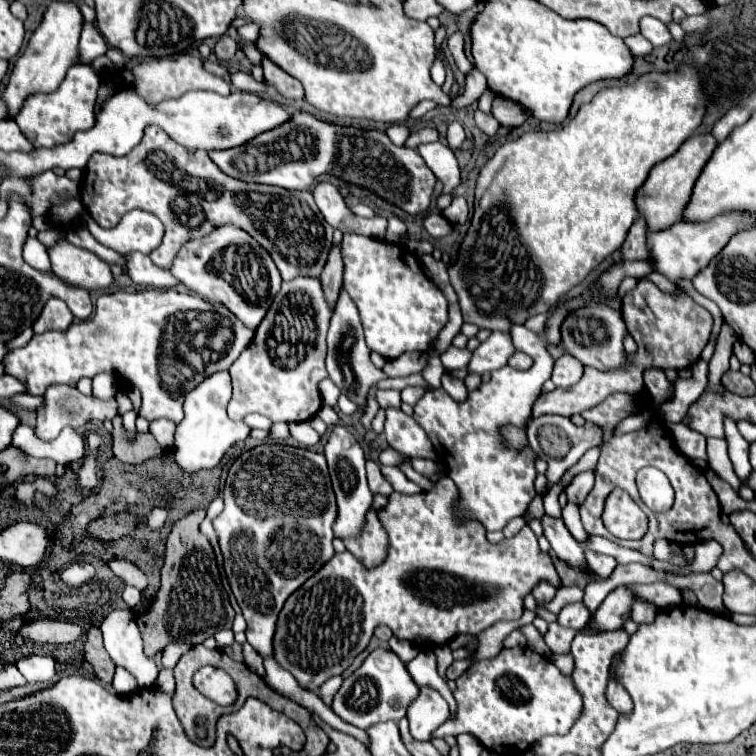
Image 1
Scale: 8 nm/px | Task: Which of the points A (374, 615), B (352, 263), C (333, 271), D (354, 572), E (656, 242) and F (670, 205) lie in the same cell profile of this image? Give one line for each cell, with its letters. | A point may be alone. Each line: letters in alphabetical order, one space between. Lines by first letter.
A D
B
C
E
F

